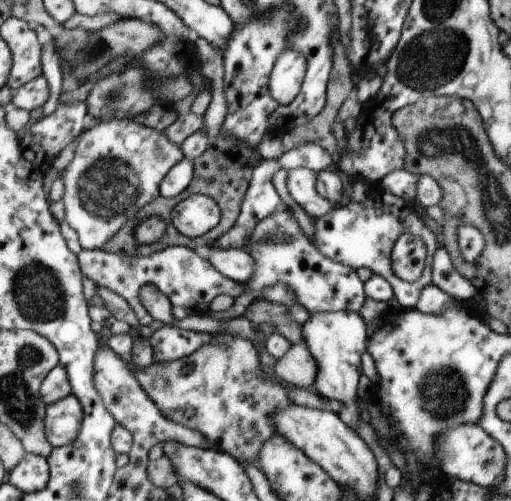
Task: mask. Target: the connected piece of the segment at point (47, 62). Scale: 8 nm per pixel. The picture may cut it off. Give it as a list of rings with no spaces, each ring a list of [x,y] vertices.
[[[54,39],[48,41],[46,45],[42,45],[42,77],[48,85],[48,97],[42,105],[42,111],[44,115],[48,115],[50,111],[54,111],[56,103],[60,101],[60,95],[62,95],[62,73],[60,73],[60,67],[58,67],[58,57],[54,53]]]

